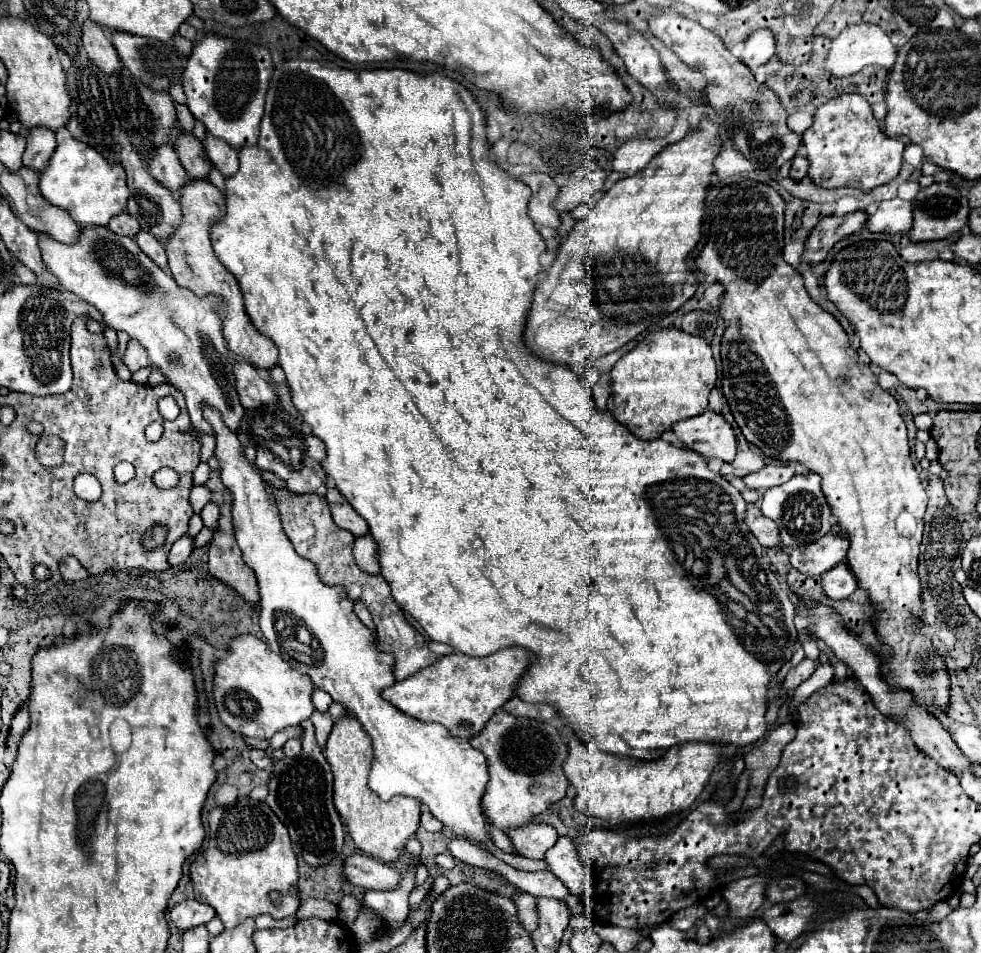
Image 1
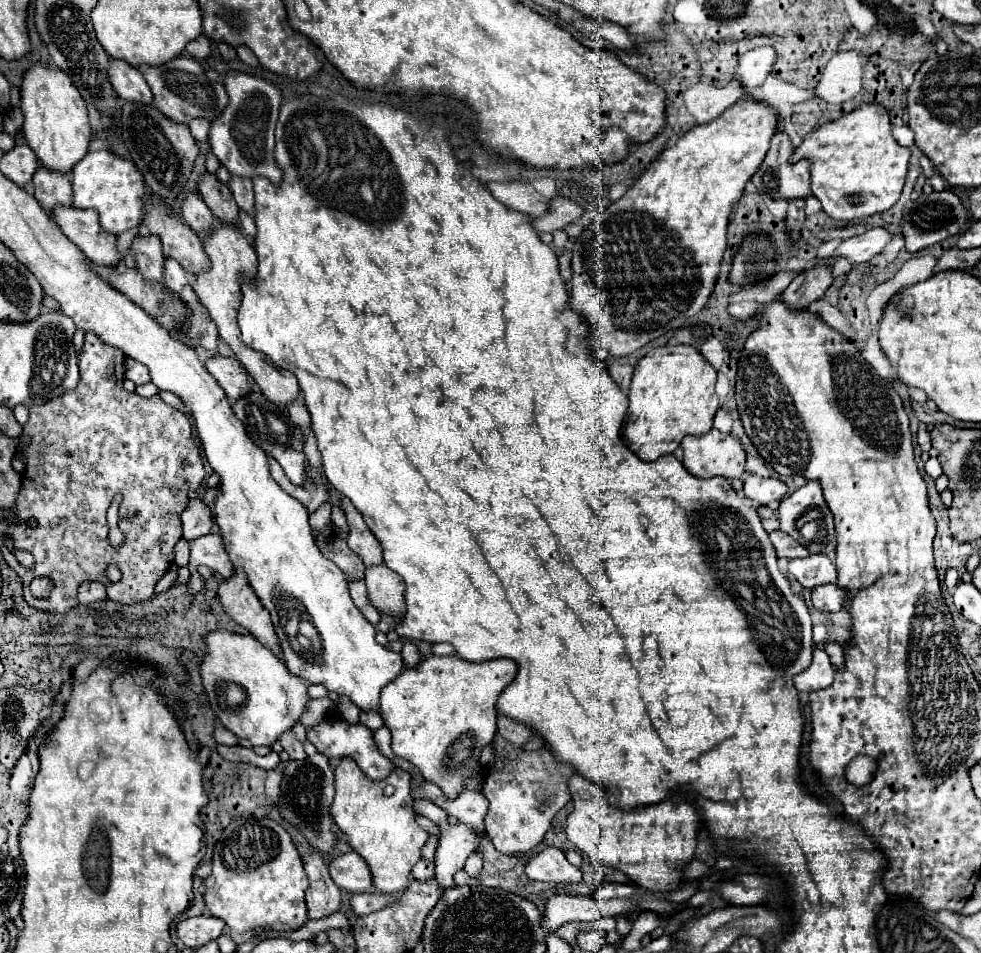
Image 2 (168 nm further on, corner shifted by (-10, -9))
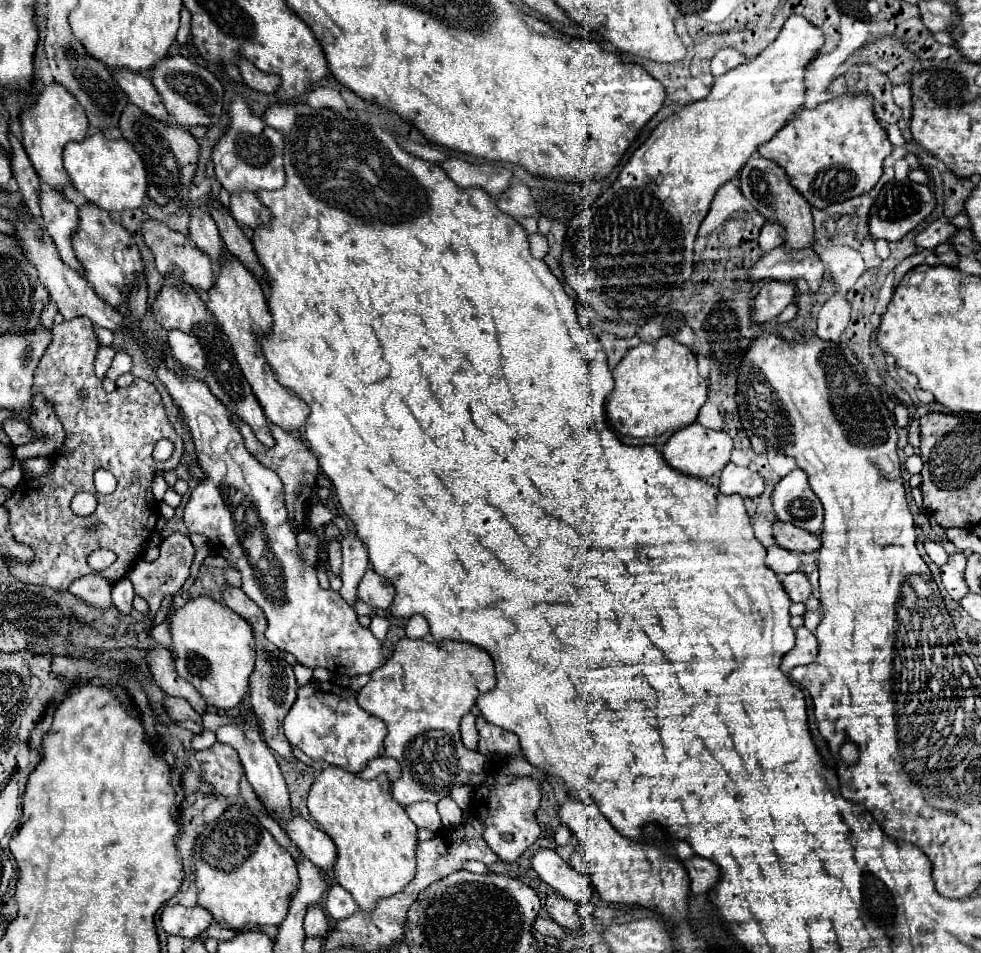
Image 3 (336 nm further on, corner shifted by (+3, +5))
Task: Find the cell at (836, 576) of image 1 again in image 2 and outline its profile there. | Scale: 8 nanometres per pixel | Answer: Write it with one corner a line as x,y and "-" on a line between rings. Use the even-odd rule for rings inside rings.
826,583
826,585
820,585
812,591
812,603
816,609
820,611
828,611
828,613
834,613
834,611
842,611
844,609
844,603
848,599
848,591
840,589
838,585
834,583

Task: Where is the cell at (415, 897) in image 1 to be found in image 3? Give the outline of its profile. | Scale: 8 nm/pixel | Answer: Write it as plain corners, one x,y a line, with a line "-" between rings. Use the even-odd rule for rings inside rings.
413,803
407,809
407,815
411,817
411,821
417,825
417,827
425,827
429,829
431,833
437,833
443,825
441,825
441,817
437,813
437,807
431,805
431,803

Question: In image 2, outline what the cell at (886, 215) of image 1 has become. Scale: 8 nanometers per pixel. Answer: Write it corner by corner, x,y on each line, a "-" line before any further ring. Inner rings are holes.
872,227
862,235
850,237
840,243
840,247
832,253
834,259
844,257
850,263
864,263
870,261
874,255
882,253
882,249
894,241
896,235
892,235
886,227

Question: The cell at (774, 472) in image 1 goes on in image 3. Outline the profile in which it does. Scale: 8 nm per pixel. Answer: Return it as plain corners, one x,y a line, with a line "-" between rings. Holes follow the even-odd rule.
727,463
721,471
721,483
719,491
723,495
741,495
741,497
759,497
763,493
763,477
753,471
751,467
737,467
733,463

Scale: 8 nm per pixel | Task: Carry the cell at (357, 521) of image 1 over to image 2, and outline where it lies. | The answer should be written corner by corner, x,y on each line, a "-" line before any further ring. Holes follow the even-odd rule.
342,497
340,507
344,509
346,521
348,521
348,527
350,527
348,547
362,557
366,567
382,563
382,547
380,547
378,539
372,535
372,531
366,527
366,523
364,523
362,515
358,513
358,509
346,497

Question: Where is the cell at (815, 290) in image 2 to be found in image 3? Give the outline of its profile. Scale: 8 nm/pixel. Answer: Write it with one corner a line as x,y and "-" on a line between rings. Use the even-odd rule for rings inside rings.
769,281
759,289
759,293
753,297
753,309
751,317
757,323
767,323
773,317
777,317
789,303
795,299
795,285
791,283
779,283

